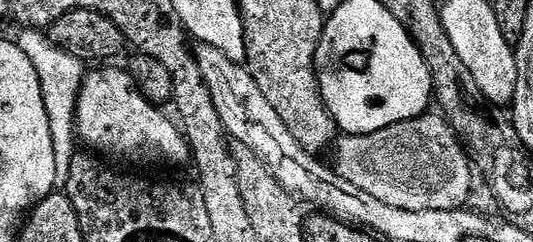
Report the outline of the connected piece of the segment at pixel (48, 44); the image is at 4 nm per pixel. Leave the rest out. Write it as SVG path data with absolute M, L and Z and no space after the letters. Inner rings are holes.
M23 29L17 43L29 63L37 67L37 79L41 79L41 95L45 99L45 115L49 115L49 135L53 135L53 155L57 159L56 186L66 186L69 179L69 163L77 152L77 130L75 108L79 102L79 92L85 76L84 62L57 48L52 41L37 29ZM76 145L76 146L75 146Z

